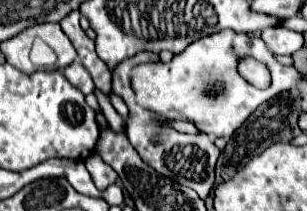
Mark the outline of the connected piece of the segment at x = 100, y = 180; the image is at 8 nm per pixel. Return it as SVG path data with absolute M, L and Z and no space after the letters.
M91 154L89 158L85 158L85 166L99 190L105 190L107 186L111 186L117 180L115 170L111 166L107 166L99 154Z

